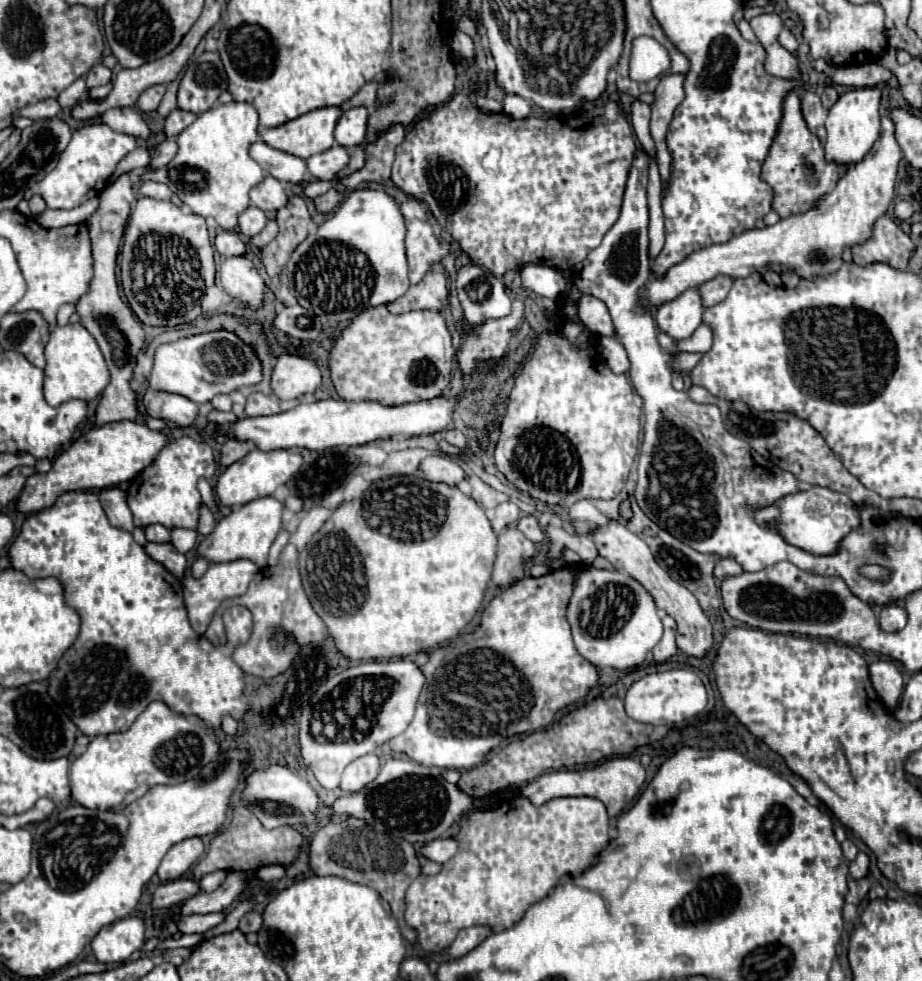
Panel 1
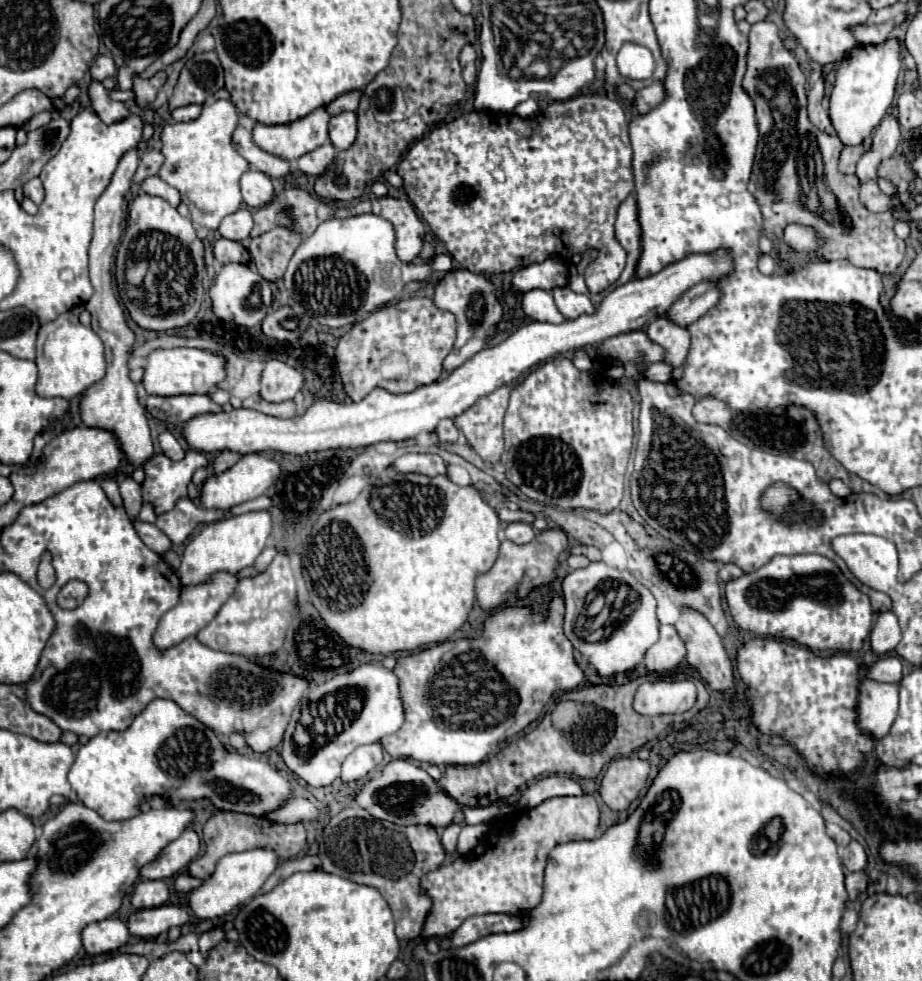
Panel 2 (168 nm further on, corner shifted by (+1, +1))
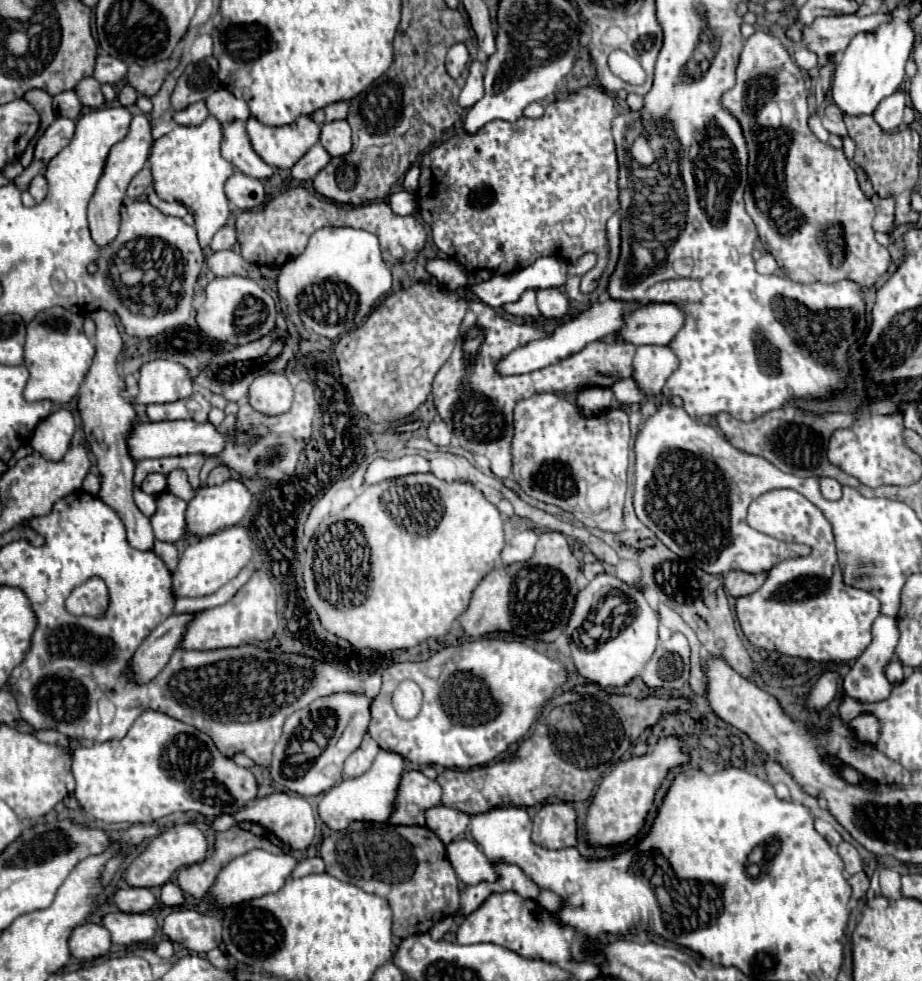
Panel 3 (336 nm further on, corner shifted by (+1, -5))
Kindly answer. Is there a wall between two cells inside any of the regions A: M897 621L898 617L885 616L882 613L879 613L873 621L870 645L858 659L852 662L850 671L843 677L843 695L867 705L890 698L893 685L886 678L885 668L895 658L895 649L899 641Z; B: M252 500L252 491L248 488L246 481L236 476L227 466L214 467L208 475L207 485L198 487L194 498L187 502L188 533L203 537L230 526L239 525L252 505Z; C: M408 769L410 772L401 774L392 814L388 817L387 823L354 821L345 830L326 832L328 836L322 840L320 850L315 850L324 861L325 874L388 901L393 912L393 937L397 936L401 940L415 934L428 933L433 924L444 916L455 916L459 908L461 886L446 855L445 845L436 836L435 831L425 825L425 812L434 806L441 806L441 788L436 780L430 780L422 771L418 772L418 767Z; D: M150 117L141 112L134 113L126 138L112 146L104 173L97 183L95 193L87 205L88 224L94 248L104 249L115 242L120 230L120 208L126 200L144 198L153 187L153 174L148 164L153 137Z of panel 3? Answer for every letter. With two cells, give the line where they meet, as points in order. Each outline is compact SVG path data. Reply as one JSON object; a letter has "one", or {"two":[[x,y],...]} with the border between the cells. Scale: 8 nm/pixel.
{"A":"one","B":{"two":[[235,475],[220,483],[207,485]]},"C":{"two":[[386,824],[406,824],[425,825]]},"D":{"two":[[147,164],[131,178],[126,189],[128,199]]}}

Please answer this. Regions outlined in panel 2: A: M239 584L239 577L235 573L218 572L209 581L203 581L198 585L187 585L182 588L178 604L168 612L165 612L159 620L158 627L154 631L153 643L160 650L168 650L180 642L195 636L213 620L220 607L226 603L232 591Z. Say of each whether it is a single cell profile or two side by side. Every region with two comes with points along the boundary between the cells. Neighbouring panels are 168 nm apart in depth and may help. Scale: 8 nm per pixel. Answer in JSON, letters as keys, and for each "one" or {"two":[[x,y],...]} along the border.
{"A":"one"}

